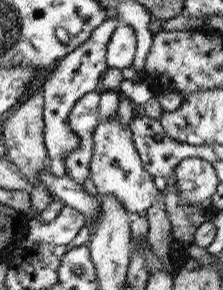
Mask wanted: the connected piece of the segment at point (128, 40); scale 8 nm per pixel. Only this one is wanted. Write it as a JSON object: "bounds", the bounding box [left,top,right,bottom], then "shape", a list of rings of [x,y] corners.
{"bounds":[106,25,137,69],"shape":[[[118,25],[106,47],[106,64],[115,69],[132,67],[136,54],[137,38],[130,25]]]}

